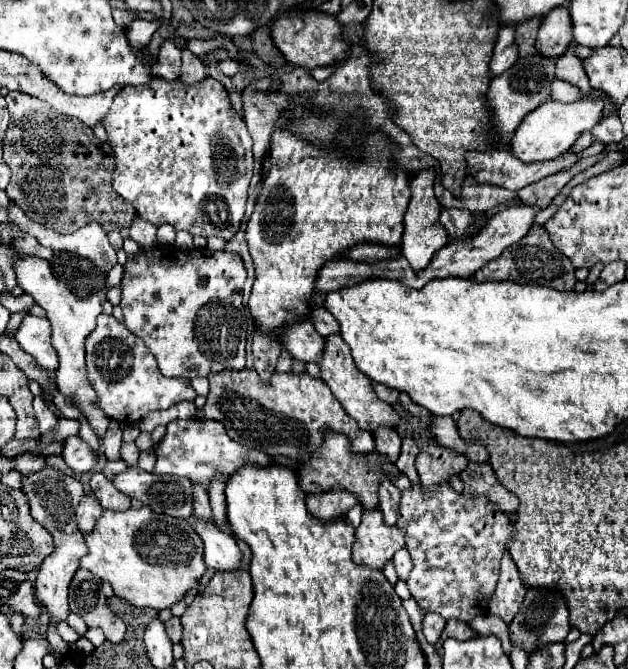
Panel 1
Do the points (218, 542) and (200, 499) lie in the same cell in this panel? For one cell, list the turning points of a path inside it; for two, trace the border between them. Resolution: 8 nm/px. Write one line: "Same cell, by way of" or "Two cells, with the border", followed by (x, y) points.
Two cells, with the border (193, 515), (198, 516), (200, 519), (214, 521)

